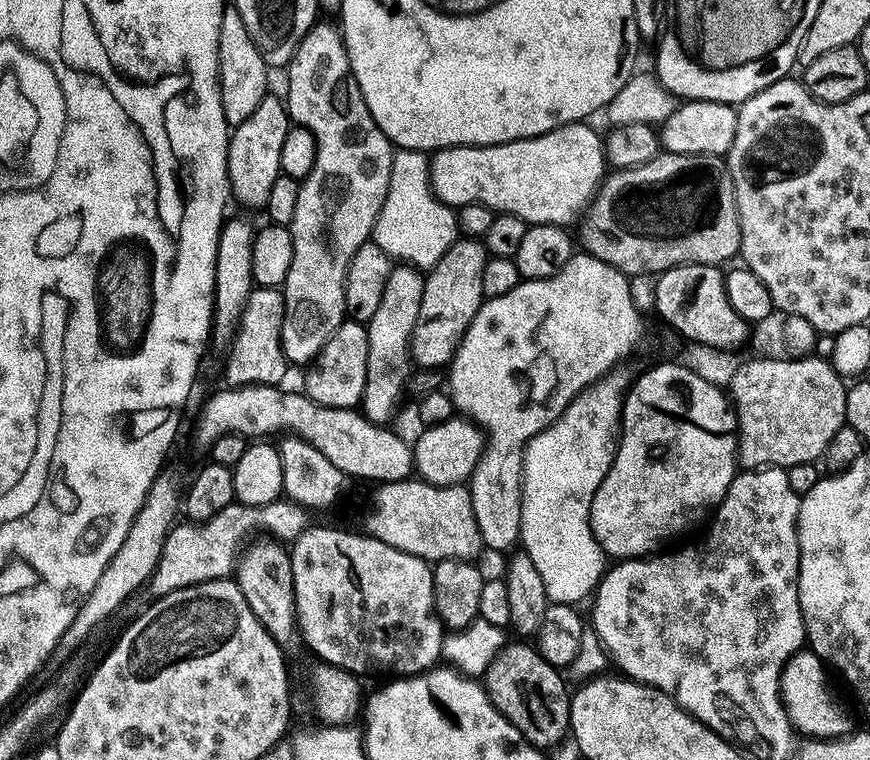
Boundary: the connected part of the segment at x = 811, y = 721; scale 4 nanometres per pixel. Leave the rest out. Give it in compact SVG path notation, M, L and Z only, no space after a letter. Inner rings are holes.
M805 650L797 654L782 674L784 705L797 733L804 735L805 732L805 737L817 740L843 740L853 731L852 720L847 710L840 705L828 675L829 669L815 652Z

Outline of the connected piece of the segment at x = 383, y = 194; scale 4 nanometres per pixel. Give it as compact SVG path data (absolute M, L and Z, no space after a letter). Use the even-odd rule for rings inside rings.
M317 22L306 34L298 54L286 69L288 96L286 105L293 125L310 130L318 146L318 158L314 170L299 185L296 209L292 212L290 227L294 238L294 266L290 266L290 278L282 289L286 302L286 318L282 332L284 359L289 365L308 366L328 345L328 339L346 322L346 282L354 254L373 239L376 223L388 197L392 177L394 145L388 135L374 122L366 106L366 98L352 73L352 63L344 45L344 34L339 27Z

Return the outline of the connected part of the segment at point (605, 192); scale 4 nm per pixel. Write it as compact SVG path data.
M700 156L700 164L694 168L678 170L676 174L668 174L664 180L650 180L642 184L626 182L626 178L618 178L617 170L613 171L601 184L579 228L580 240L584 243L583 251L606 262L606 266L614 266L629 278L656 278L684 264L724 266L727 260L740 256L742 242L734 178L727 163L718 156Z

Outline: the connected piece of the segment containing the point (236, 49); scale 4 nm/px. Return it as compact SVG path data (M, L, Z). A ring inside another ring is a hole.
M235 10L225 11L220 31L220 97L229 125L237 126L246 122L258 110L264 97L270 92L268 75L268 63L262 58L254 38L250 38L250 30L246 30L242 14Z

